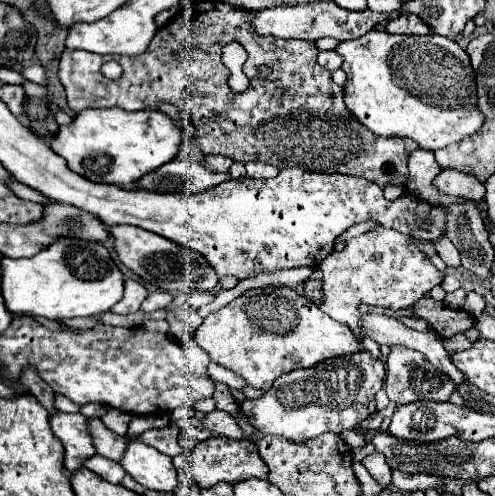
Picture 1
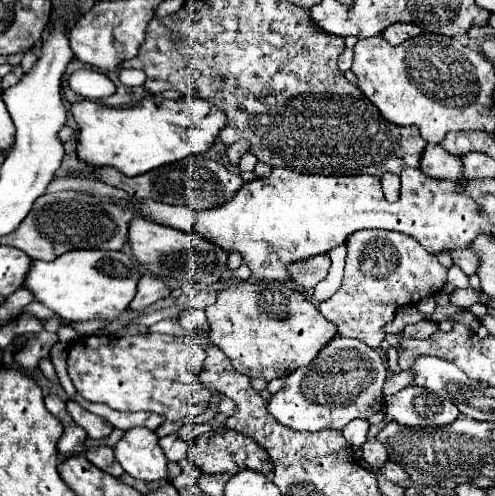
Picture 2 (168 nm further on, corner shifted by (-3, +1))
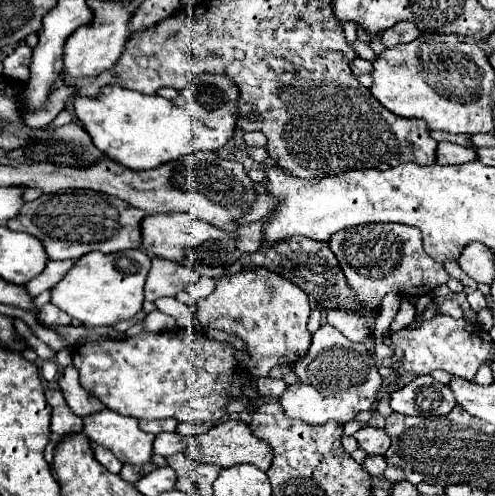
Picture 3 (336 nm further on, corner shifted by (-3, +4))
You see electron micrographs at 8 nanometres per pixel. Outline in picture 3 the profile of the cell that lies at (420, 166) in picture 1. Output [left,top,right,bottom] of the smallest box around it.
[436,143,476,165]

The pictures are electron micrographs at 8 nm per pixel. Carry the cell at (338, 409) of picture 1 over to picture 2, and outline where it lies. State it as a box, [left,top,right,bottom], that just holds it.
[268,334,386,430]

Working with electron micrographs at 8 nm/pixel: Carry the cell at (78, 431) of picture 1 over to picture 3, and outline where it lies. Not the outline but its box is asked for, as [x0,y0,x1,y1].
[46,391,82,437]

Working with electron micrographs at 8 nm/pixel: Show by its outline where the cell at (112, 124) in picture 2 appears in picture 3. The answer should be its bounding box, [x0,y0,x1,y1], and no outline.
[76,75,238,171]

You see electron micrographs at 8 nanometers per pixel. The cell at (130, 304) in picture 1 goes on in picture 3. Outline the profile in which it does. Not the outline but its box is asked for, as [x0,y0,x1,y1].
[146,259,198,301]

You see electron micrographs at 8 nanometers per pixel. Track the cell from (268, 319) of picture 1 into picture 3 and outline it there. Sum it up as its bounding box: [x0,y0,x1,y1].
[196,269,312,377]

